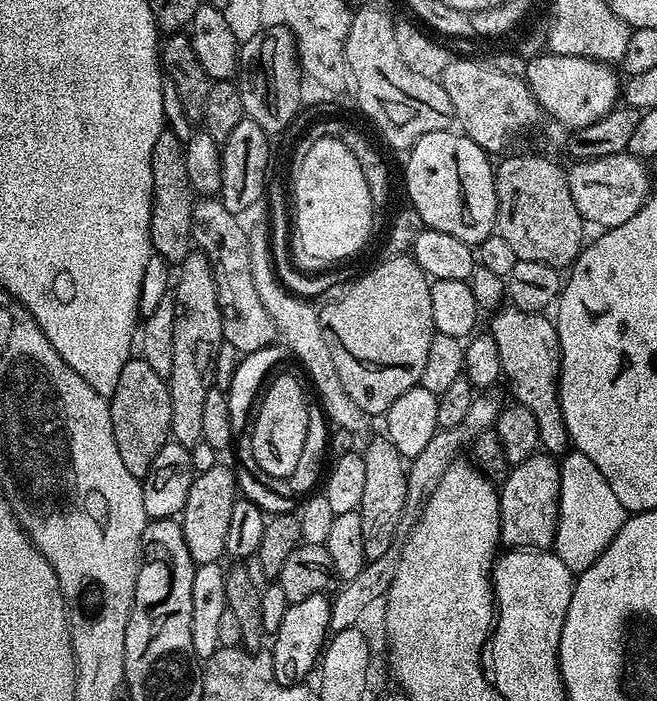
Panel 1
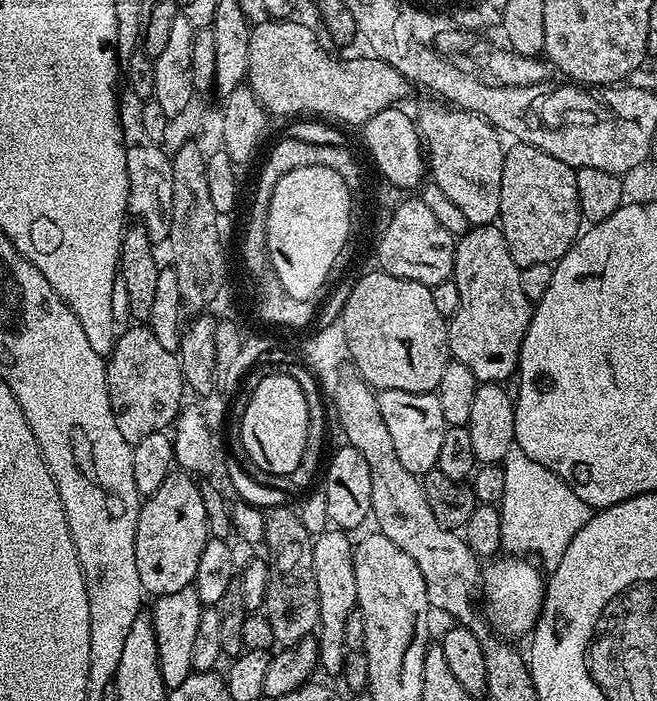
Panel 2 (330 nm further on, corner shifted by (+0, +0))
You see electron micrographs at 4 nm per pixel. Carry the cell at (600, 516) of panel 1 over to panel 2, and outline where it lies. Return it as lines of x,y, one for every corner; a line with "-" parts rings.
512,447
506,454
502,467
506,487
502,490
498,507
502,518
503,551
516,558
535,558
548,570
556,568
558,562
562,562
562,554
566,554
570,542
574,542
574,534
578,534
578,530
582,530
582,526
590,522
594,509
586,502
582,502
582,498
578,498
578,494
574,494
574,490
570,490
570,486
566,486
566,482
562,482
558,474
546,470
546,466
538,466
538,462
534,462
534,458
527,456
521,448

